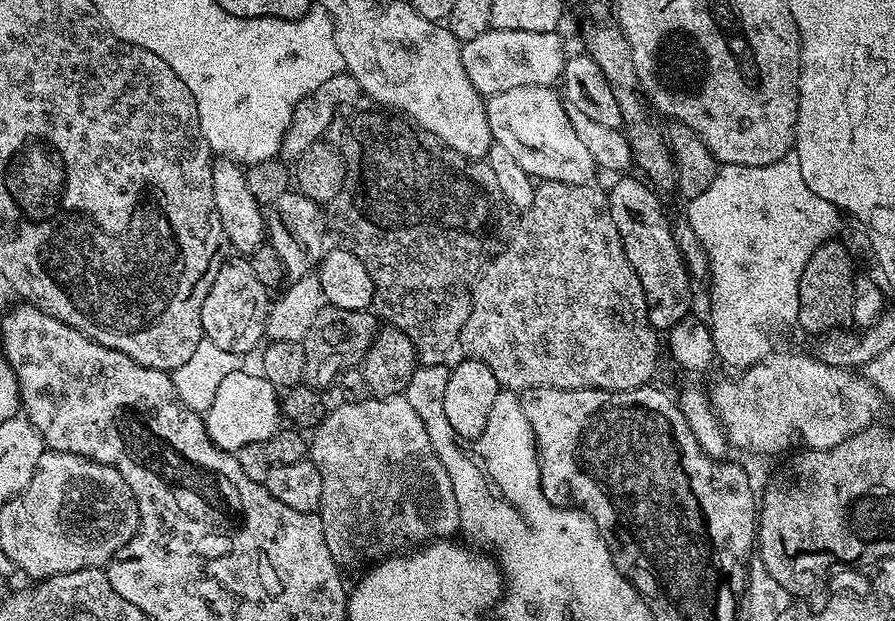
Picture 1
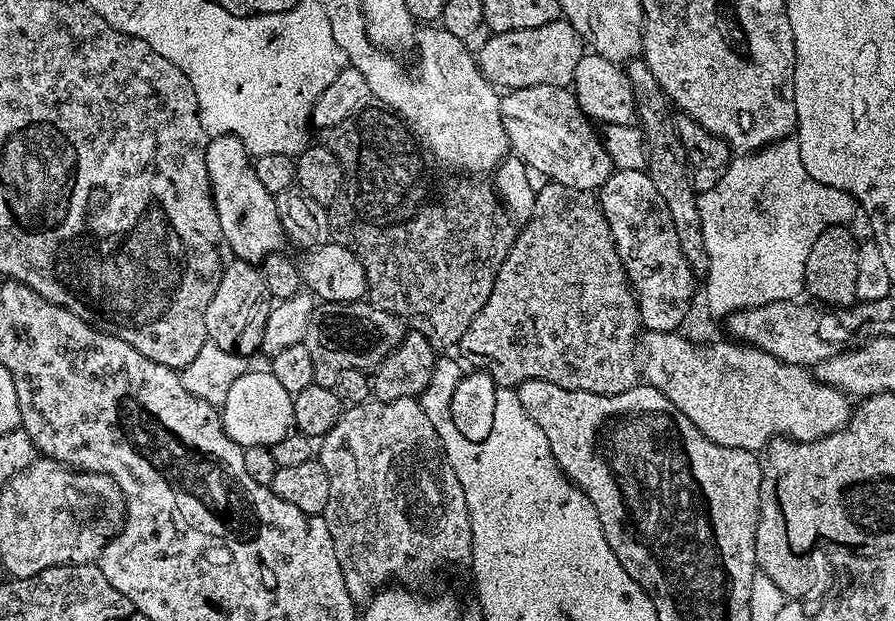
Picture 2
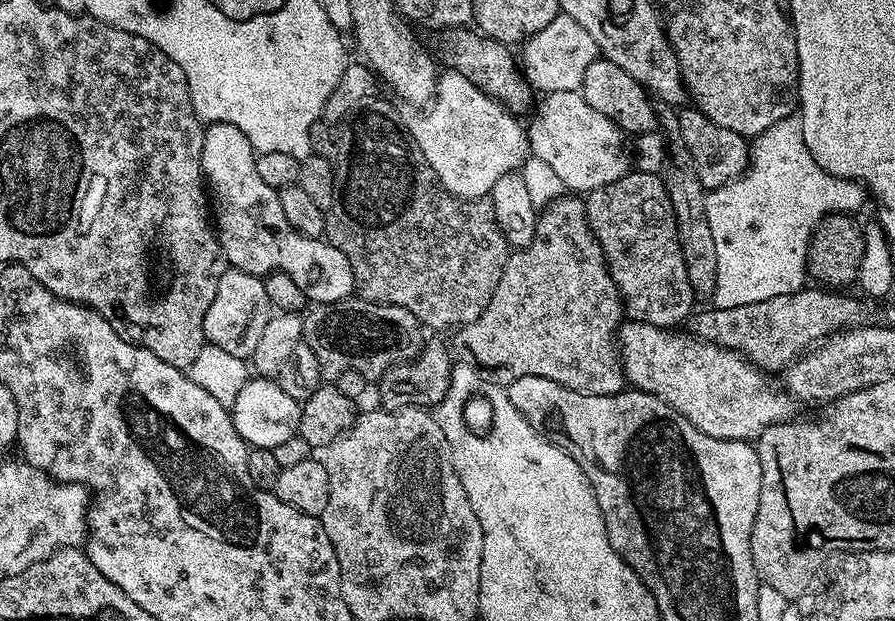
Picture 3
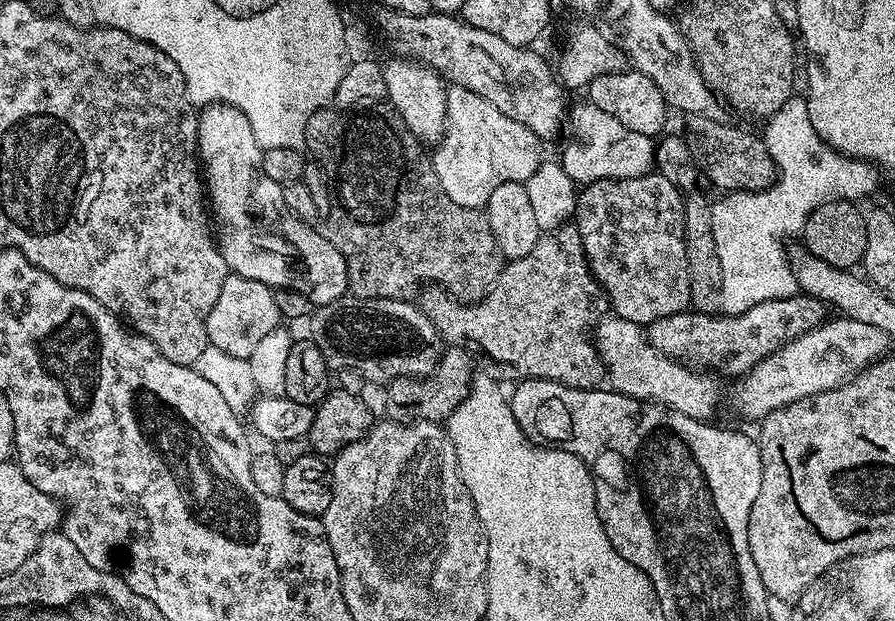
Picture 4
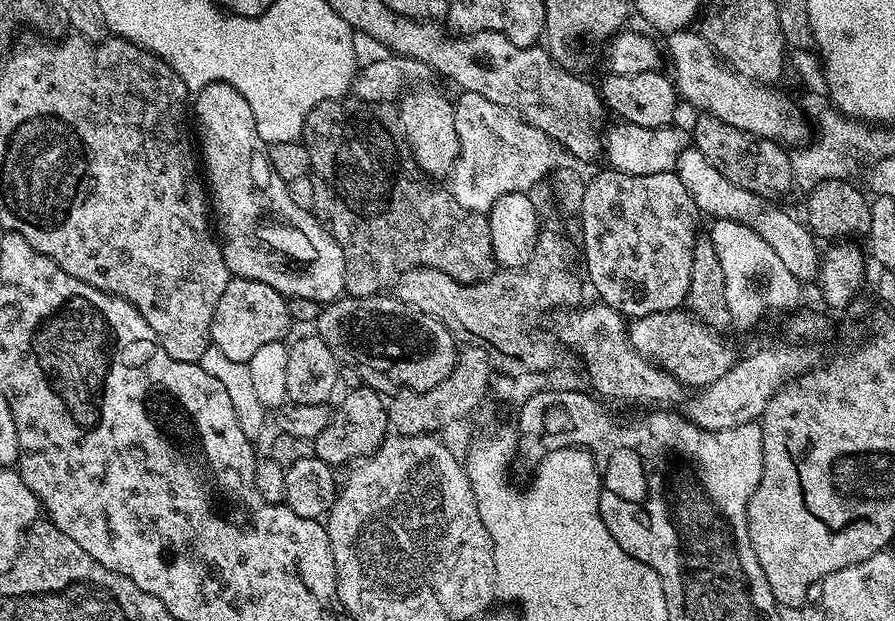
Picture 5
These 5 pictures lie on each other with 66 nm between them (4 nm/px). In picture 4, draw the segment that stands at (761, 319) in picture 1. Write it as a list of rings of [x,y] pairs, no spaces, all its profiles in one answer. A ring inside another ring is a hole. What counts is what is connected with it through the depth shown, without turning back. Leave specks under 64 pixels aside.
[[[788,100],[782,105],[777,112],[772,116],[767,117],[766,124],[768,129],[762,132],[762,139],[766,150],[770,154],[770,158],[776,163],[776,175],[771,184],[768,187],[761,190],[761,192],[742,192],[734,191],[724,195],[721,195],[720,201],[715,201],[712,204],[712,221],[714,222],[714,242],[718,245],[718,254],[722,258],[722,286],[724,287],[724,307],[723,311],[729,316],[738,314],[739,312],[745,312],[750,310],[750,306],[758,306],[758,302],[766,302],[767,300],[773,300],[774,298],[790,298],[791,296],[797,295],[798,289],[796,285],[795,275],[792,272],[792,267],[789,264],[789,253],[784,248],[784,239],[787,236],[803,233],[804,223],[810,218],[810,214],[818,206],[822,206],[826,202],[831,200],[851,200],[853,202],[861,202],[866,198],[869,199],[873,195],[873,171],[869,167],[865,167],[864,164],[860,163],[849,163],[848,160],[842,160],[840,157],[833,155],[827,148],[820,146],[820,141],[816,140],[816,136],[810,131],[808,125],[808,117],[805,116],[805,107],[800,100]]]

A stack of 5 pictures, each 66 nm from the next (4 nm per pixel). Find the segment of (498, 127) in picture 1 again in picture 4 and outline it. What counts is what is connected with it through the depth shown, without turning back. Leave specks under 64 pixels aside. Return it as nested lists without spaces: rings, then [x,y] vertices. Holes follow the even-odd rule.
[[[590,102],[583,103],[571,105],[570,124],[572,120],[576,141],[565,146],[562,157],[566,174],[570,174],[577,185],[592,184],[595,180],[638,178],[655,169],[653,137],[635,133],[606,110],[598,110],[598,106]]]

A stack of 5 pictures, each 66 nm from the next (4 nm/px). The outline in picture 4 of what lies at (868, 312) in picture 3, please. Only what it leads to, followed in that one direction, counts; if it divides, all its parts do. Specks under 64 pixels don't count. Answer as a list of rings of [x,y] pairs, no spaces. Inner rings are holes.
[[[797,294],[790,298],[758,302],[758,306],[750,306],[750,310],[733,316],[685,310],[658,318],[653,324],[647,325],[646,331],[652,345],[671,360],[691,362],[709,369],[721,368],[740,378],[755,364],[762,362],[762,358],[774,354],[782,346],[794,342],[794,338],[823,324],[826,319],[824,310],[826,304],[818,298]]]

